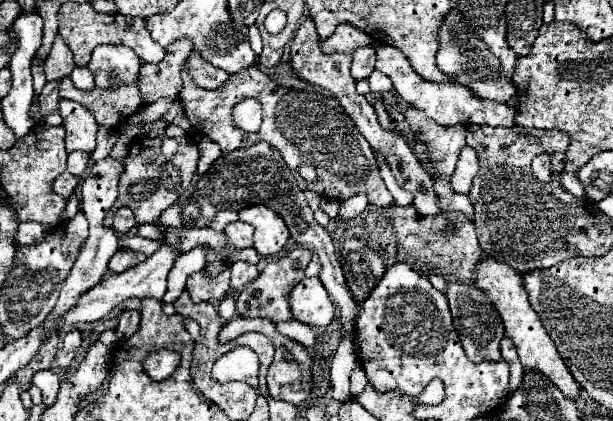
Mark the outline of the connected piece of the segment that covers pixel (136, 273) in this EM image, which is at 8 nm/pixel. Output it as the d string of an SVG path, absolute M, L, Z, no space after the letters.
M163 244L163 246L159 246L159 250L157 250L153 256L149 256L149 258L147 258L145 262L141 262L139 266L129 268L129 270L125 270L125 272L121 272L121 274L105 276L103 282L99 282L95 288L91 288L89 292L85 292L85 294L79 298L77 306L71 308L71 310L61 318L59 330L65 328L65 324L95 322L95 320L107 316L107 314L113 310L113 306L117 306L119 302L123 302L123 300L127 300L127 298L145 298L145 296L151 296L151 298L161 300L163 294L165 294L165 290L167 290L167 274L169 274L169 270L173 268L173 262L177 260L177 254L181 254L179 248L175 248L175 246L165 246L165 244Z

